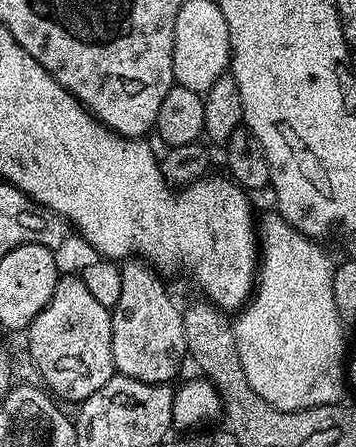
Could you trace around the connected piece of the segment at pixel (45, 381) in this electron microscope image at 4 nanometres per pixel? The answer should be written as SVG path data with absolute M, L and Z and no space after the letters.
M59 275L48 306L36 314L29 326L28 335L28 355L39 368L42 384L59 401L84 401L116 375L112 358L110 309L100 306L100 302L88 294L81 275Z

